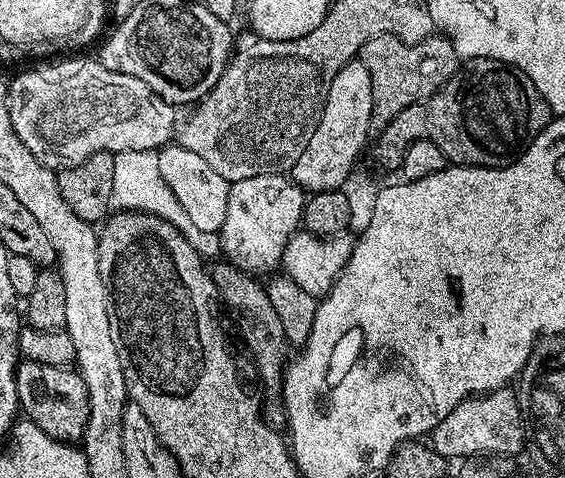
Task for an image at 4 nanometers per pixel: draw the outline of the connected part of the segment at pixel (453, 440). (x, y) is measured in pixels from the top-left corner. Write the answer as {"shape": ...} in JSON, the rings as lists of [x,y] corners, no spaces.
{"shape":[[[510,388],[491,390],[489,394],[479,394],[462,399],[460,404],[456,404],[456,408],[452,408],[452,412],[448,412],[448,416],[444,416],[444,420],[440,420],[440,424],[432,432],[433,438],[433,450],[447,460],[454,460],[454,458],[465,460],[473,458],[476,454],[505,454],[507,450],[516,450],[523,447],[512,390]]]}

